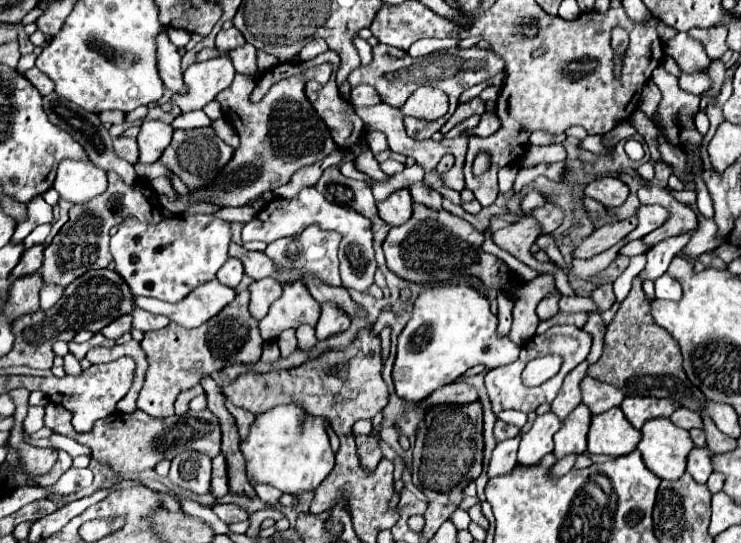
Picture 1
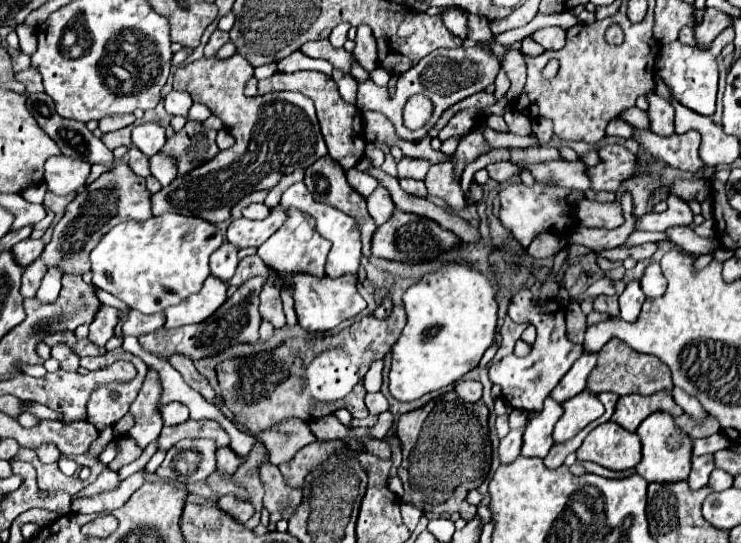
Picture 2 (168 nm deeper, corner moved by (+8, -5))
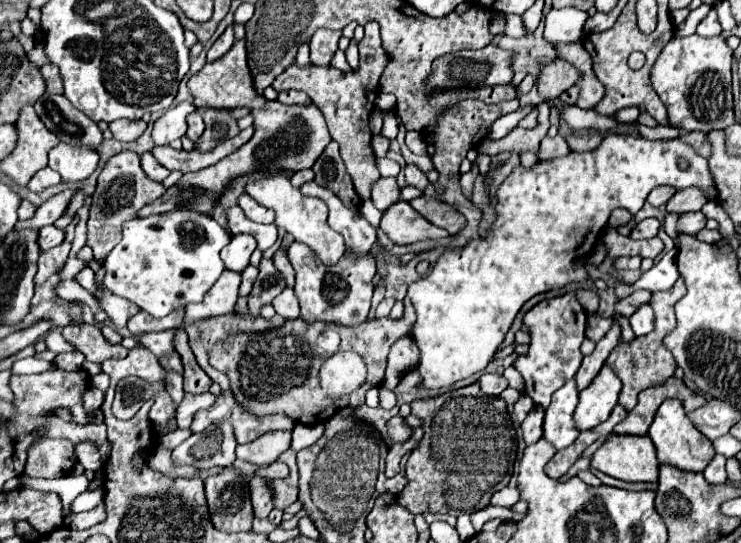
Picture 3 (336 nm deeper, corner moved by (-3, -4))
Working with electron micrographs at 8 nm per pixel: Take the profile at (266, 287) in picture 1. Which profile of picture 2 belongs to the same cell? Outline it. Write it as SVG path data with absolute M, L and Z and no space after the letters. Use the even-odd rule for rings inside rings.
M265 284L263 286L259 312L275 328L285 326L285 314L283 314L283 306L281 306L281 298L279 298L279 288L277 286L273 286L273 284Z

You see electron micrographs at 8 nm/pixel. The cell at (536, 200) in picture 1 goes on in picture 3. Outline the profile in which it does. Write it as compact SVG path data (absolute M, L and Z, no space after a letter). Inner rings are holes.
M608 135L594 151L572 153L554 161L538 161L530 171L516 167L496 193L498 217L488 237L482 241L470 241L464 249L446 251L428 277L418 279L408 287L408 297L412 299L418 315L412 329L412 339L420 349L416 371L422 379L418 387L442 389L482 371L492 361L498 345L504 341L520 307L538 293L564 287L572 281L584 281L584 267L574 267L572 263L590 255L596 237L608 223L610 213L616 207L626 207L634 215L644 205L648 193L658 185L672 185L676 189L694 185L704 189L710 197L716 195L706 159L696 155L690 145L678 139L646 141L630 135ZM678 157L688 159L686 169L678 167Z

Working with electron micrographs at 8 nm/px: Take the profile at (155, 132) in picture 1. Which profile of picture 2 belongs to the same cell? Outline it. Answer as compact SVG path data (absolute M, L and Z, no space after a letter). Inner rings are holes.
M145 122L133 128L133 144L145 154L157 154L165 144L165 128L159 122Z

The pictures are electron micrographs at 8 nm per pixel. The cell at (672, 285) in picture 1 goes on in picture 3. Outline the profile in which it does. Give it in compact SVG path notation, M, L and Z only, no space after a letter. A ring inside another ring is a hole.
M678 249L668 251L650 271L642 273L640 279L633 284L616 282L615 293L619 299L625 298L638 290L648 290L652 293L656 291L668 291L678 279L678 269L676 269L676 257Z

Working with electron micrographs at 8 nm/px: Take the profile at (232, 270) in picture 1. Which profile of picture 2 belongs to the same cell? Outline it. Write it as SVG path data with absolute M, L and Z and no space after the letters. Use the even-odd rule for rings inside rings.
M223 242L213 254L211 254L211 274L221 278L223 282L229 282L231 276L235 274L235 268L239 264L237 258L239 248L233 246L231 242Z

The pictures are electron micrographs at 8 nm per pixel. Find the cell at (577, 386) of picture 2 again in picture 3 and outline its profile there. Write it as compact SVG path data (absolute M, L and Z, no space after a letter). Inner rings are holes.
M614 323L612 329L606 333L606 337L596 343L596 349L584 357L584 361L576 373L578 391L586 389L594 381L594 377L600 373L600 369L604 367L604 361L608 359L610 351L618 345L618 341L620 341L620 325Z

